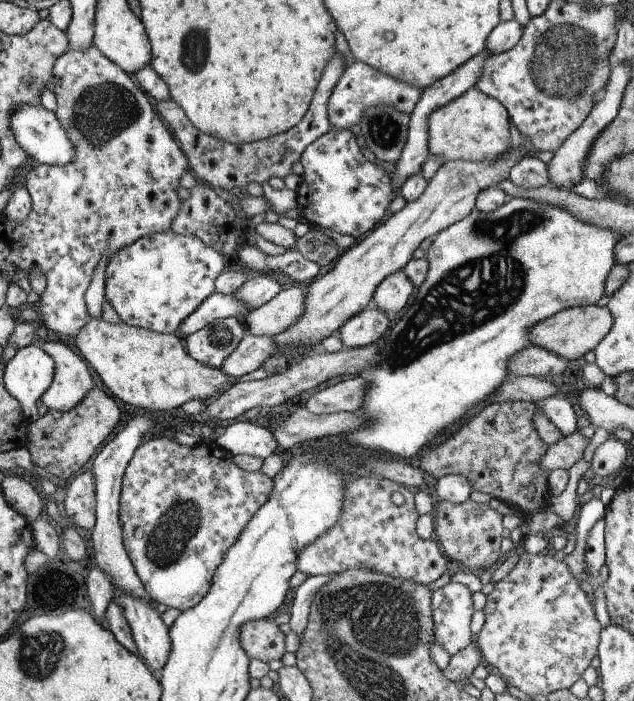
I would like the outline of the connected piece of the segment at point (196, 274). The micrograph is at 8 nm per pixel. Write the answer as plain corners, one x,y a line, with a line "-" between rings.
173,231
151,233
139,237
110,256
104,266
104,300
115,310
115,314
130,327
139,327
161,334
176,334
179,323
191,314
214,292
214,280
221,274
225,258
211,247
205,246
193,235
178,235

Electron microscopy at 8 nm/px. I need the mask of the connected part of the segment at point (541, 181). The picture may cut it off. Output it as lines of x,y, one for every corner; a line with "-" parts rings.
534,155
521,157
508,172
516,187
537,188
548,183
547,165

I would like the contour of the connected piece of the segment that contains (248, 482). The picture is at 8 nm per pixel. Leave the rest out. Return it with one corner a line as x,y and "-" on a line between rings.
147,436
135,449
122,476
118,498
118,523
120,524
120,533
125,552
133,565
137,578
139,578
143,585
144,591
148,594
150,600
153,601
153,604
159,610
163,608
175,608
175,610
184,611
189,607
194,607
207,594
215,569
221,564
223,555
237,540
243,528
246,528
246,524
255,514
255,511
267,500
273,483
268,476
259,471
252,473
241,470
232,461
232,454
218,447
214,442
212,444
195,444
189,447
180,446
169,439
169,437
152,438

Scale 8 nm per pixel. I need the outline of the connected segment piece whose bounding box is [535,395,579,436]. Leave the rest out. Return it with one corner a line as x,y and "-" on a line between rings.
555,395
535,404
537,410
544,412
548,420
560,430
562,436
571,434
577,428
575,425
579,411
569,397

